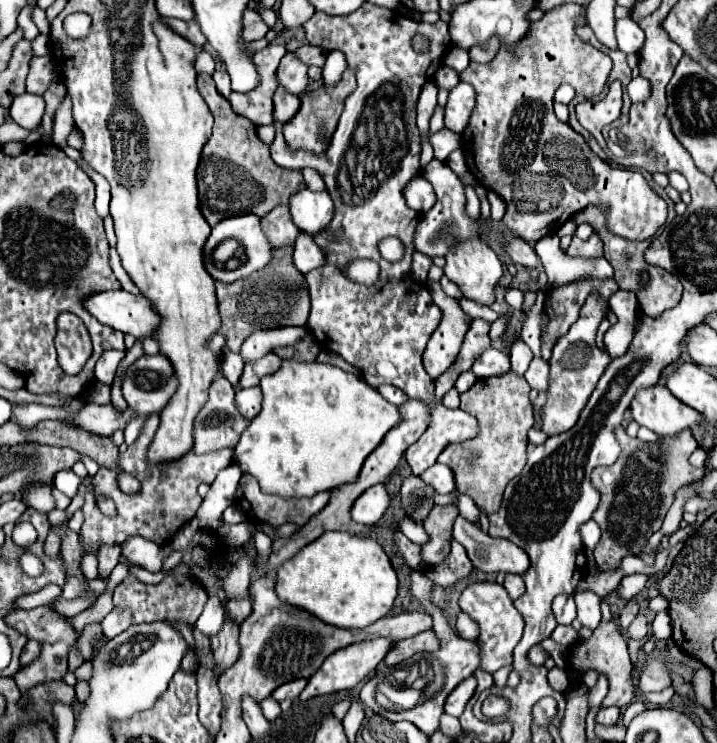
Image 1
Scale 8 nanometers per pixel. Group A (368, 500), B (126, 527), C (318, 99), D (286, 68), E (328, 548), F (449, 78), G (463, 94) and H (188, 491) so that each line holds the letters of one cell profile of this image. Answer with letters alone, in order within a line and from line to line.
A
B H
C
D
E
F
G

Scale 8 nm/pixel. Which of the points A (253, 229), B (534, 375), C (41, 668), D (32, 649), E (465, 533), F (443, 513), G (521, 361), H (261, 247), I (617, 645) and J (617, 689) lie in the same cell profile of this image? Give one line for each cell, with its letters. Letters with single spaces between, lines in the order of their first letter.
A H
B
C
D
E
F
G
I J

